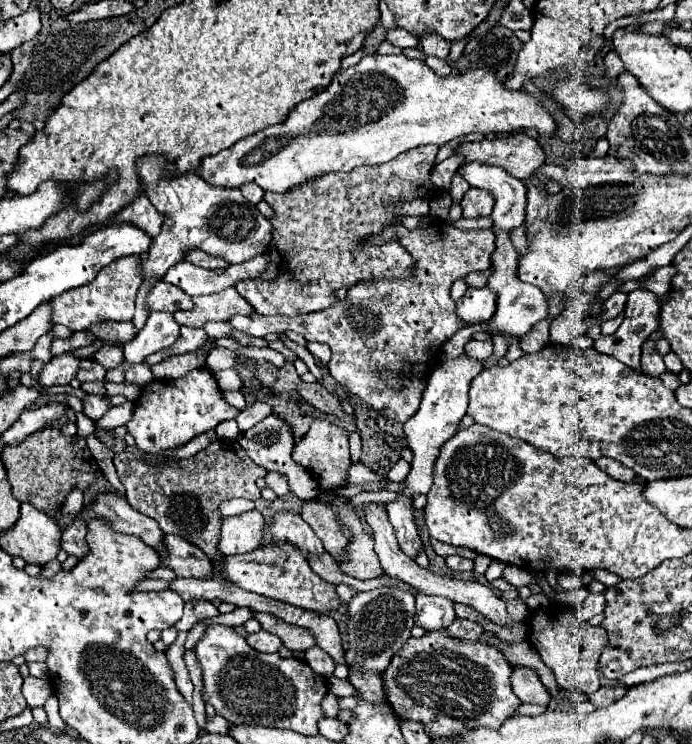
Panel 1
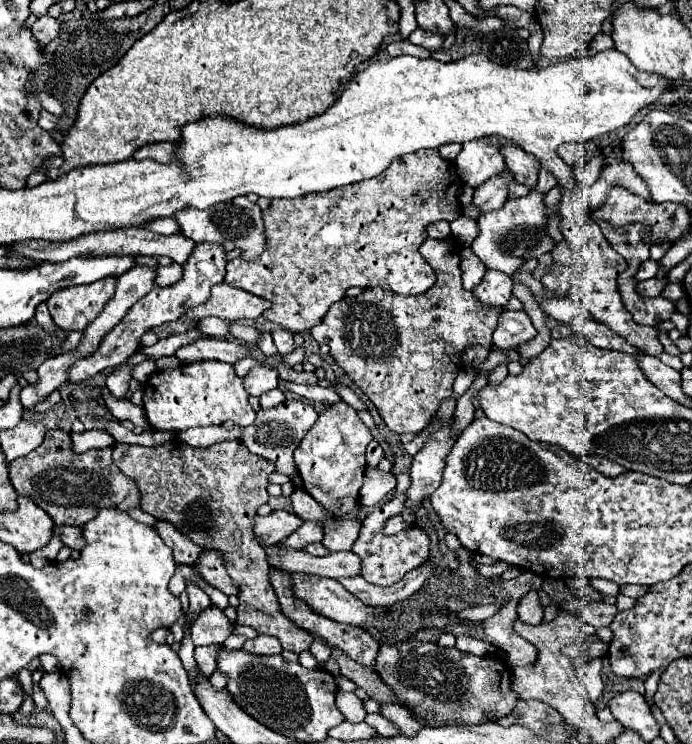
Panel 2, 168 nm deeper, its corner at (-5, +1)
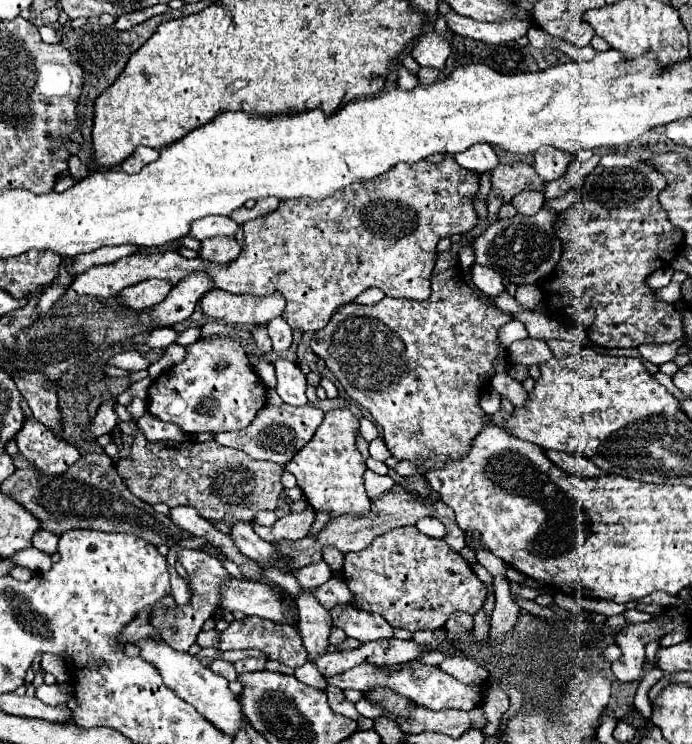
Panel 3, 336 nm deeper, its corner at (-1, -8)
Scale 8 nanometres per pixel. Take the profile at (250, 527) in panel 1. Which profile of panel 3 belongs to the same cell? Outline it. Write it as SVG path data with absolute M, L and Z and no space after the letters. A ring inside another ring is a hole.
M308 506L306 510L302 512L296 512L296 514L288 514L284 518L278 518L274 526L266 528L266 526L260 526L254 522L254 532L266 540L266 542L276 542L276 540L298 540L298 538L304 538L308 536L312 524L314 524L314 518L316 518L316 512Z

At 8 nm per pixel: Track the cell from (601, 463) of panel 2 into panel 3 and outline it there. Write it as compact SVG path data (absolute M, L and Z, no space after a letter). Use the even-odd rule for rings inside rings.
M544 450L544 454L558 466L562 468L564 472L570 472L570 474L582 474L582 476L600 476L602 470L598 470L590 460L586 458L576 458L576 456L570 456L566 452L556 452L556 450Z

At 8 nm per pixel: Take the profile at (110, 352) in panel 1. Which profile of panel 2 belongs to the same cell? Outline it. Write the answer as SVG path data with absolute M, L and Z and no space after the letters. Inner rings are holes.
M198 243L196 249L194 249L194 253L190 255L190 259L184 265L184 277L178 283L174 283L174 285L168 287L158 287L156 285L150 291L150 295L146 295L146 299L142 299L134 307L130 307L130 311L126 313L126 317L108 335L102 337L98 349L92 355L74 361L74 365L68 371L68 381L82 381L82 379L94 377L96 373L100 373L106 367L118 367L130 355L136 353L136 349L140 347L140 337L142 337L144 331L154 329L154 327L158 327L162 323L180 319L186 309L196 307L200 303L206 303L208 297L210 297L212 285L218 285L224 279L224 273L226 273L226 269L224 269L226 267L224 255L226 255L226 251L222 247L218 247L218 245Z

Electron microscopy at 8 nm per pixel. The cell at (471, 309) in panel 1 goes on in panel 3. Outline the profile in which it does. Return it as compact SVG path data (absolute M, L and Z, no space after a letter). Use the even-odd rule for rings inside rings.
M472 264L470 266L470 272L472 272L474 284L480 290L484 290L488 296L498 296L500 292L504 292L502 278L492 268L486 268L486 266L480 266L480 264Z

